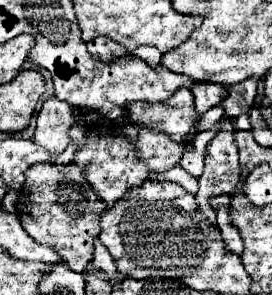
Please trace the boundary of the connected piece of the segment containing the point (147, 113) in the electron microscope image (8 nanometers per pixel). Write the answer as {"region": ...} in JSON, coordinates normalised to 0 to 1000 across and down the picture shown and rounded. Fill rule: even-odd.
{"region":[[[658,298],[629,332],[570,353],[482,353],[474,400],[518,427],[585,434],[629,461],[643,481],[680,481],[717,407],[732,400],[710,373],[710,319],[695,298]]]}

